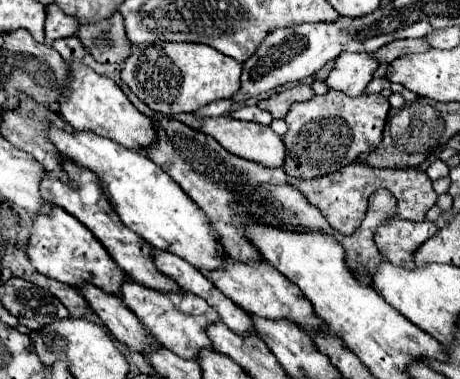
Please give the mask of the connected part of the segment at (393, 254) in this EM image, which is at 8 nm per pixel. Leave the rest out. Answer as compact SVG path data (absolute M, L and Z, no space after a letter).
M390 217L378 225L374 241L388 261L412 269L416 249L432 235L436 235L436 231L436 223L414 223L408 219Z

